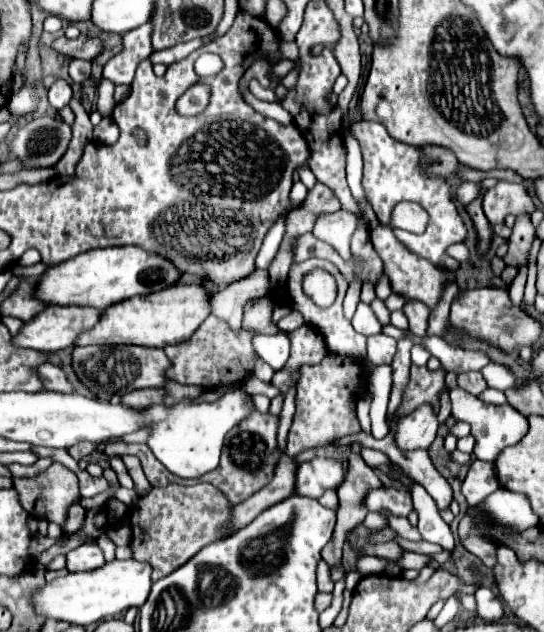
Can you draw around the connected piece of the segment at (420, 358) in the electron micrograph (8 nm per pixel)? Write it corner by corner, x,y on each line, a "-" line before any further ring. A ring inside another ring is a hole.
420,344
412,348
412,364
416,364
416,366
426,366
428,358
430,358
430,352
428,352
426,348
422,348

